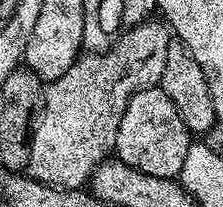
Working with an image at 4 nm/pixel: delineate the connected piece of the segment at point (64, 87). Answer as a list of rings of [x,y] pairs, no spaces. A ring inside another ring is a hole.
[[[149,19],[143,21],[141,25],[135,25],[130,31],[126,31],[116,42],[112,48],[107,49],[105,53],[97,53],[95,51],[85,52],[76,58],[76,62],[70,67],[70,71],[66,71],[66,75],[62,75],[62,79],[54,79],[44,85],[44,95],[42,104],[38,110],[38,116],[35,118],[32,126],[32,142],[30,143],[30,159],[28,160],[27,176],[32,177],[36,181],[41,181],[44,185],[49,185],[51,189],[78,189],[89,184],[93,170],[97,168],[104,160],[115,150],[116,136],[118,135],[118,123],[122,123],[122,115],[126,111],[126,107],[130,103],[130,99],[139,89],[159,86],[162,79],[162,71],[166,71],[166,51],[170,47],[170,43],[174,39],[174,34],[167,24],[160,19]]]

